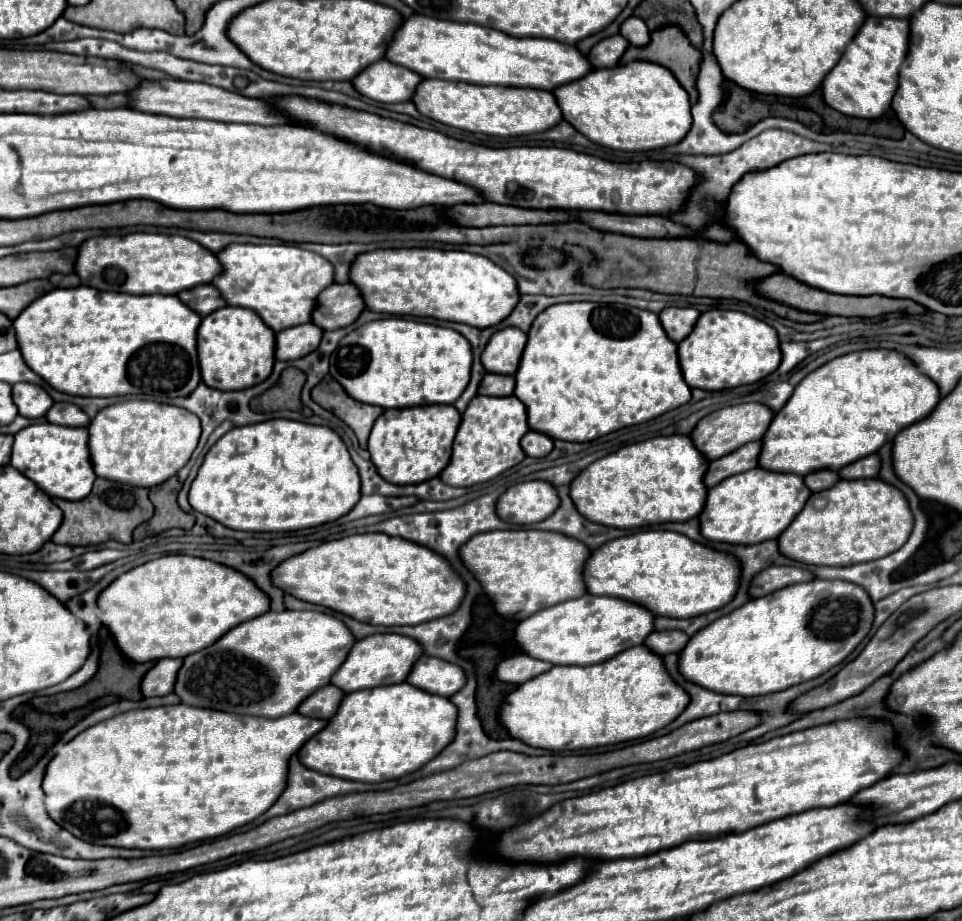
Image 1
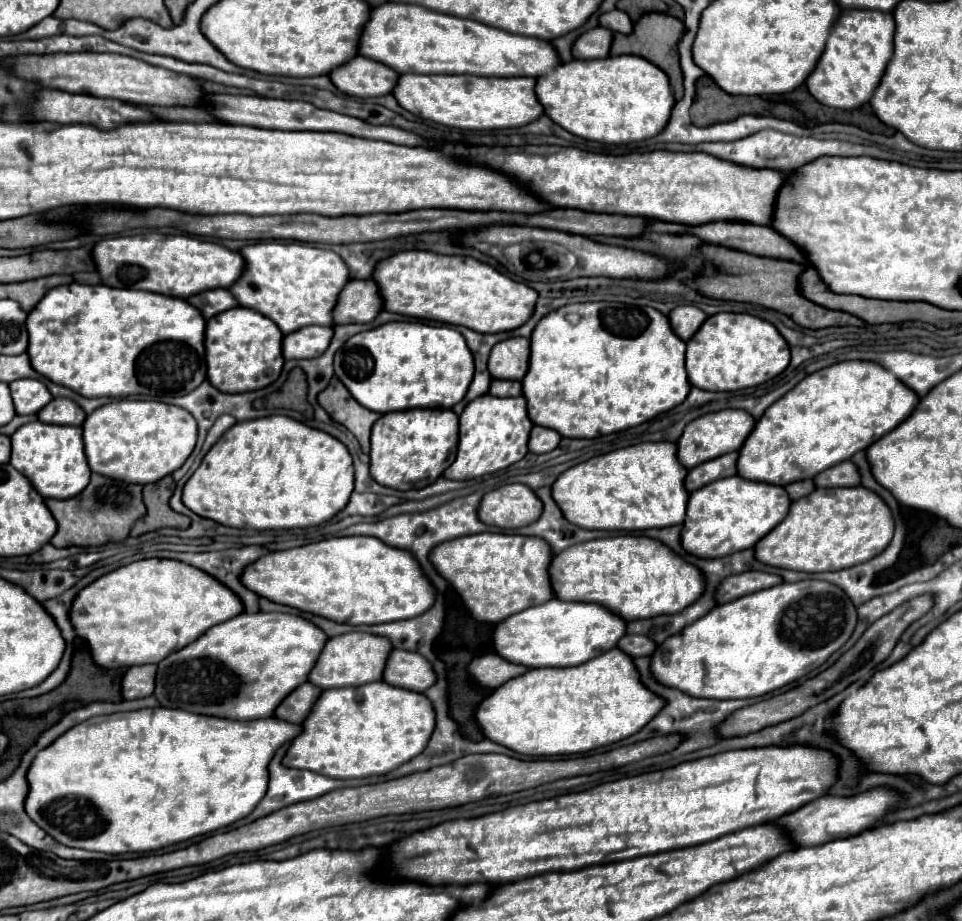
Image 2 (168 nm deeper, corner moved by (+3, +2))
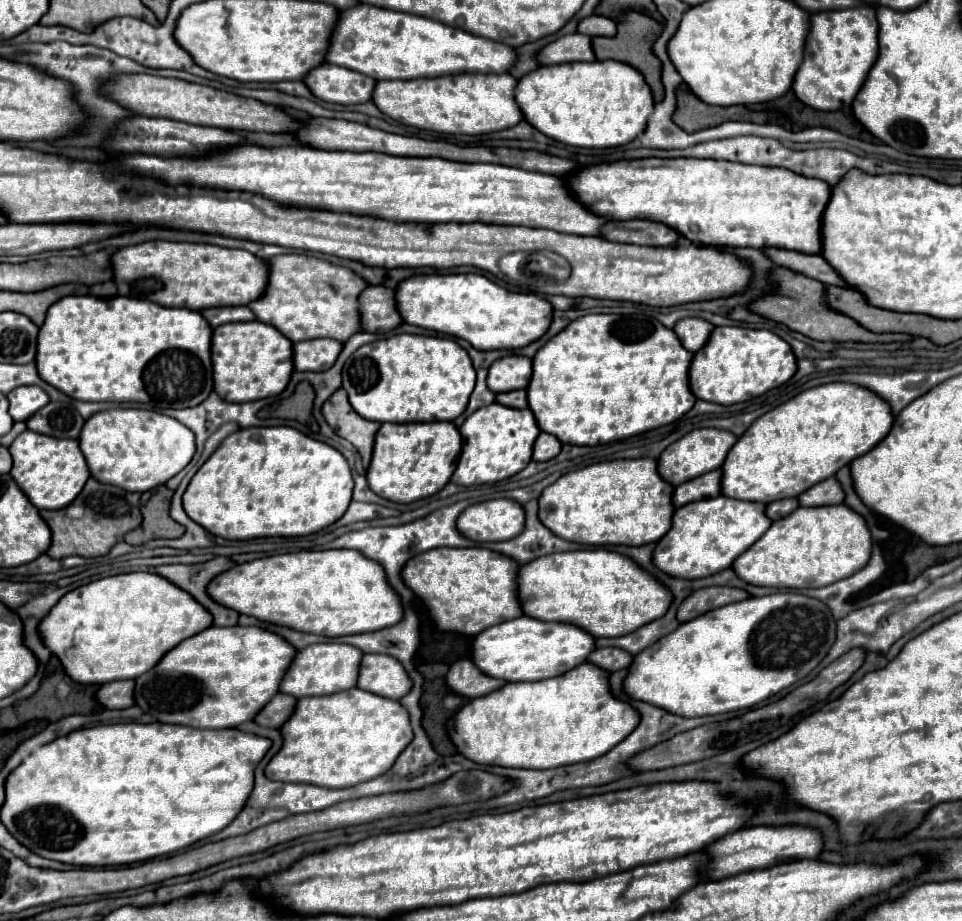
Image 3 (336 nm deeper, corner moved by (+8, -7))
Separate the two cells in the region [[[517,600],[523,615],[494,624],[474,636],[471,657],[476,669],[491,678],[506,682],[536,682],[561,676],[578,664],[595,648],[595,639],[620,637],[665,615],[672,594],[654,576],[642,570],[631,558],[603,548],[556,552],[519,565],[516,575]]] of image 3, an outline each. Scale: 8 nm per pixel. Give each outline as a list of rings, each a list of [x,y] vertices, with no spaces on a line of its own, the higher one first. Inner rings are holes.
[[[603,548],[556,552],[519,565],[517,600],[524,616],[580,627],[593,639],[620,637],[665,615],[672,594],[631,558]]]
[[[529,616],[494,624],[474,636],[471,657],[476,669],[491,678],[506,682],[536,682],[561,676],[578,664],[595,648],[595,639],[580,627],[561,622],[545,622]]]

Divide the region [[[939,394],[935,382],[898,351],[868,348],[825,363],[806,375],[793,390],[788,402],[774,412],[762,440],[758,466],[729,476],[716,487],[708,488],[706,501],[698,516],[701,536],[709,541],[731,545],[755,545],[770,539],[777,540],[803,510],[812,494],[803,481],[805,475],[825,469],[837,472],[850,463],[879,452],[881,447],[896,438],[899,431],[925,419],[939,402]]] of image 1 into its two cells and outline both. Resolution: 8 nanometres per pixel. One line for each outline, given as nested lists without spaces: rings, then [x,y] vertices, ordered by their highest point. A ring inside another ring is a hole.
[[[868,348],[836,357],[806,375],[788,402],[774,412],[762,440],[758,466],[766,471],[801,477],[825,469],[837,472],[850,463],[879,452],[881,447],[896,438],[899,431],[925,419],[939,402],[939,394],[935,382],[898,351]]]
[[[760,466],[729,476],[716,487],[708,488],[698,516],[701,536],[731,545],[755,545],[770,539],[777,540],[803,510],[812,494],[803,479],[792,473],[766,471]]]

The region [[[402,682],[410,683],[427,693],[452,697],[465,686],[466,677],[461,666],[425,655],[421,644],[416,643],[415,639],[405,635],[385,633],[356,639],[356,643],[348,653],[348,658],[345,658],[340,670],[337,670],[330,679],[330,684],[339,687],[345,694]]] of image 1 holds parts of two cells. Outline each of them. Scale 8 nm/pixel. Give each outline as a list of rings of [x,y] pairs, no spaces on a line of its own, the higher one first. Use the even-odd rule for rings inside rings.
[[[394,633],[374,634],[356,639],[348,658],[333,674],[330,684],[346,693],[406,682],[415,661],[424,654],[420,643],[409,636]]]
[[[425,654],[415,661],[406,680],[406,683],[427,693],[443,697],[452,697],[458,693],[465,682],[466,677],[461,666]]]

